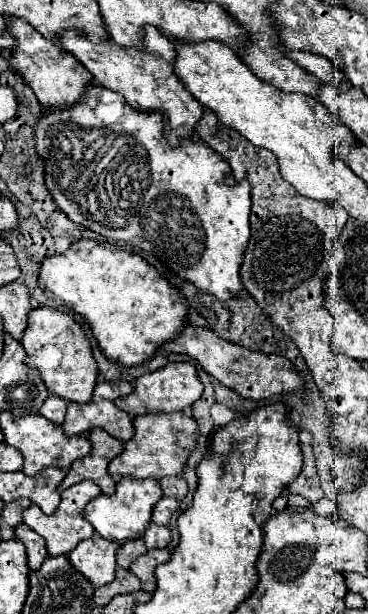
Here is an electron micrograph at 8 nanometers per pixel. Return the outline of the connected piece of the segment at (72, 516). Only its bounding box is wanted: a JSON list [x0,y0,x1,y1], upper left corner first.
[24,482,100,556]

